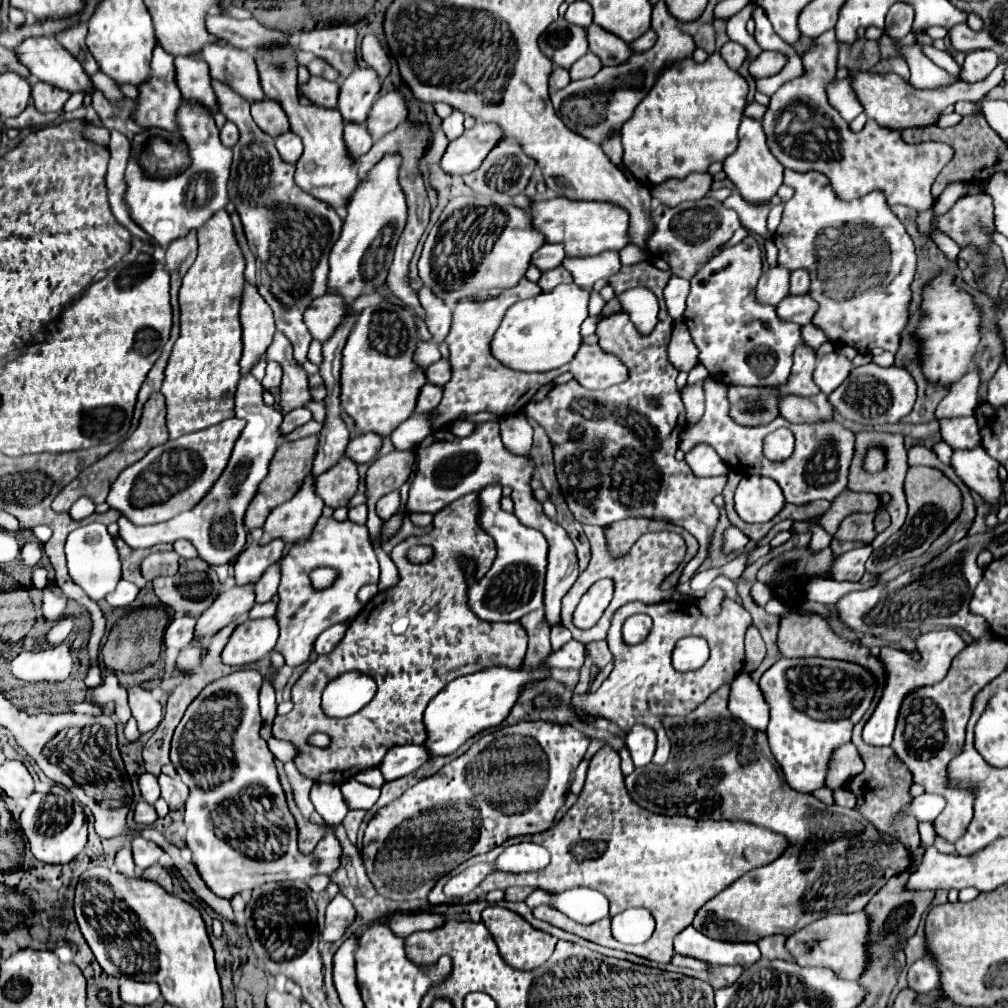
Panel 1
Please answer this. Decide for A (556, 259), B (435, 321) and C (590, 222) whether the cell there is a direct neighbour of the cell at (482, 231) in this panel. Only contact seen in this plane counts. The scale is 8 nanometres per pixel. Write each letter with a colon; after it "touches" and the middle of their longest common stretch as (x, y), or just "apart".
A: touches (535, 251)
B: touches (440, 298)
C: touches (535, 228)

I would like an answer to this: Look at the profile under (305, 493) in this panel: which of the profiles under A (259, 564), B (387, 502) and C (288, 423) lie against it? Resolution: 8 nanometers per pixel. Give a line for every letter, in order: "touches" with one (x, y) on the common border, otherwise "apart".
A: touches (271, 540)
B: apart
C: apart

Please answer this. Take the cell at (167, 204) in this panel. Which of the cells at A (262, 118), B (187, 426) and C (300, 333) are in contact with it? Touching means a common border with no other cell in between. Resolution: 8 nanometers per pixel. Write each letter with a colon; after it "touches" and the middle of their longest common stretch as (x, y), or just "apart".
A: apart
B: touches (209, 218)
C: touches (229, 175)

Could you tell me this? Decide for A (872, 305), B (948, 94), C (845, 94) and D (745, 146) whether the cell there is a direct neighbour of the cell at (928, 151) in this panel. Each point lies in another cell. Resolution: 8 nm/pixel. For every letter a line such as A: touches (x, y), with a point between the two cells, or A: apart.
A: touches (833, 188)
B: touches (884, 125)
C: touches (833, 105)
D: touches (768, 147)

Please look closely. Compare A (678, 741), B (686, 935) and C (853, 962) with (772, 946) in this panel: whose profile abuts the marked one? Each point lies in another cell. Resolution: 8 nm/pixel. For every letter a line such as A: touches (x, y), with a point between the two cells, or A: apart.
A: touches (771, 934)
B: touches (759, 949)
C: touches (787, 949)

